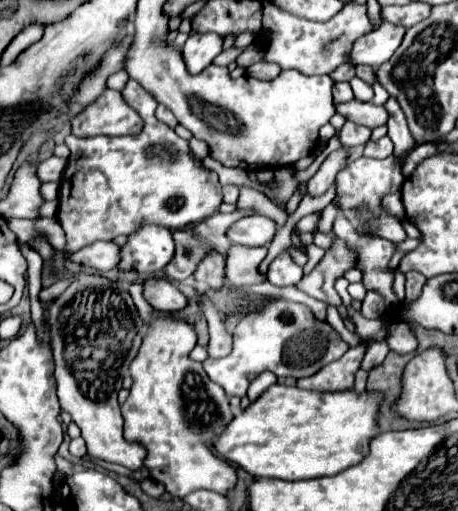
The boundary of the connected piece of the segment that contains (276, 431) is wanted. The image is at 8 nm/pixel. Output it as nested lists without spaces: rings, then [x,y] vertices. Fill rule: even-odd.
[[[275,384],[275,386],[269,386],[255,402],[251,402],[241,414],[237,414],[229,426],[225,428],[223,436],[217,436],[213,438],[213,448],[217,450],[217,454],[225,460],[229,460],[231,464],[235,464],[237,468],[245,470],[247,474],[251,474],[253,478],[279,478],[279,480],[305,480],[305,478],[319,478],[319,476],[333,476],[353,464],[357,464],[365,454],[367,454],[367,444],[369,440],[377,434],[377,422],[375,422],[375,414],[377,414],[377,404],[381,402],[381,396],[379,394],[361,394],[357,396],[355,390],[347,390],[347,392],[311,392],[311,390],[301,390],[297,386],[281,386],[281,384]]]

